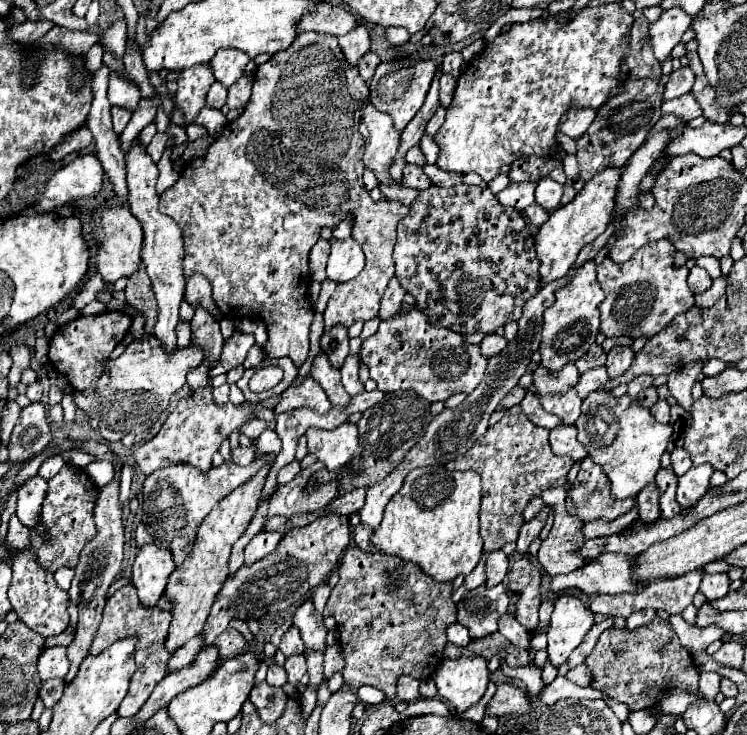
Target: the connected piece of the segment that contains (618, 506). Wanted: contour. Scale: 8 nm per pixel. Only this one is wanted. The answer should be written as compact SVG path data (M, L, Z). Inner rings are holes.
M586 457L580 463L574 487L566 497L566 507L570 515L576 515L586 523L594 519L612 521L618 515L630 511L634 507L634 499L612 499L610 483L604 469L590 457Z

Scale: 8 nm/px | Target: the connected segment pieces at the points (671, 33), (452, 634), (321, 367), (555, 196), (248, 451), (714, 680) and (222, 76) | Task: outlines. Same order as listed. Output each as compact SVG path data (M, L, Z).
M672 7L668 11L662 11L660 19L650 25L650 41L658 61L670 57L672 47L680 43L680 37L686 29L690 29L690 23L692 17L684 9Z
M452 623L446 631L446 637L450 643L454 645L460 645L460 647L466 647L470 643L470 635L468 635L468 629L462 627L460 623Z
M322 349L314 357L310 377L316 379L322 385L322 389L326 391L332 405L336 405L336 407L346 407L348 405L350 395L344 391L344 387L340 383L340 369L336 369L336 367L332 367L332 363L328 363L328 357L324 355Z
M544 177L538 181L536 185L536 203L540 207L544 207L546 211L554 211L560 205L560 197L562 197L562 185L556 183L550 177Z
M257 438L254 439L254 443L248 448L237 446L235 449L233 449L231 451L233 462L241 466L247 466L252 463L255 458L255 448L257 440Z
M702 671L700 673L700 693L702 693L702 697L714 699L716 693L720 691L718 683L720 683L720 675L716 671Z
M224 49L224 51L218 51L212 57L210 65L212 65L216 81L220 81L226 87L230 87L232 83L236 83L244 75L248 61L250 61L250 57L244 55L244 51Z

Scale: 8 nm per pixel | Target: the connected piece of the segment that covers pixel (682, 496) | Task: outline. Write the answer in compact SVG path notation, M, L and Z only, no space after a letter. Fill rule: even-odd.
M704 463L704 465L692 467L682 477L678 477L678 503L682 505L682 509L694 505L708 491L712 471L714 471L712 465Z

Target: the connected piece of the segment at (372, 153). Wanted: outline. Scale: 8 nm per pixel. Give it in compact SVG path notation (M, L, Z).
M370 101L362 107L362 121L360 121L360 133L364 135L364 167L370 169L380 183L396 185L390 179L390 163L398 151L400 145L400 133L394 129L392 117L386 113L380 113L374 109Z

